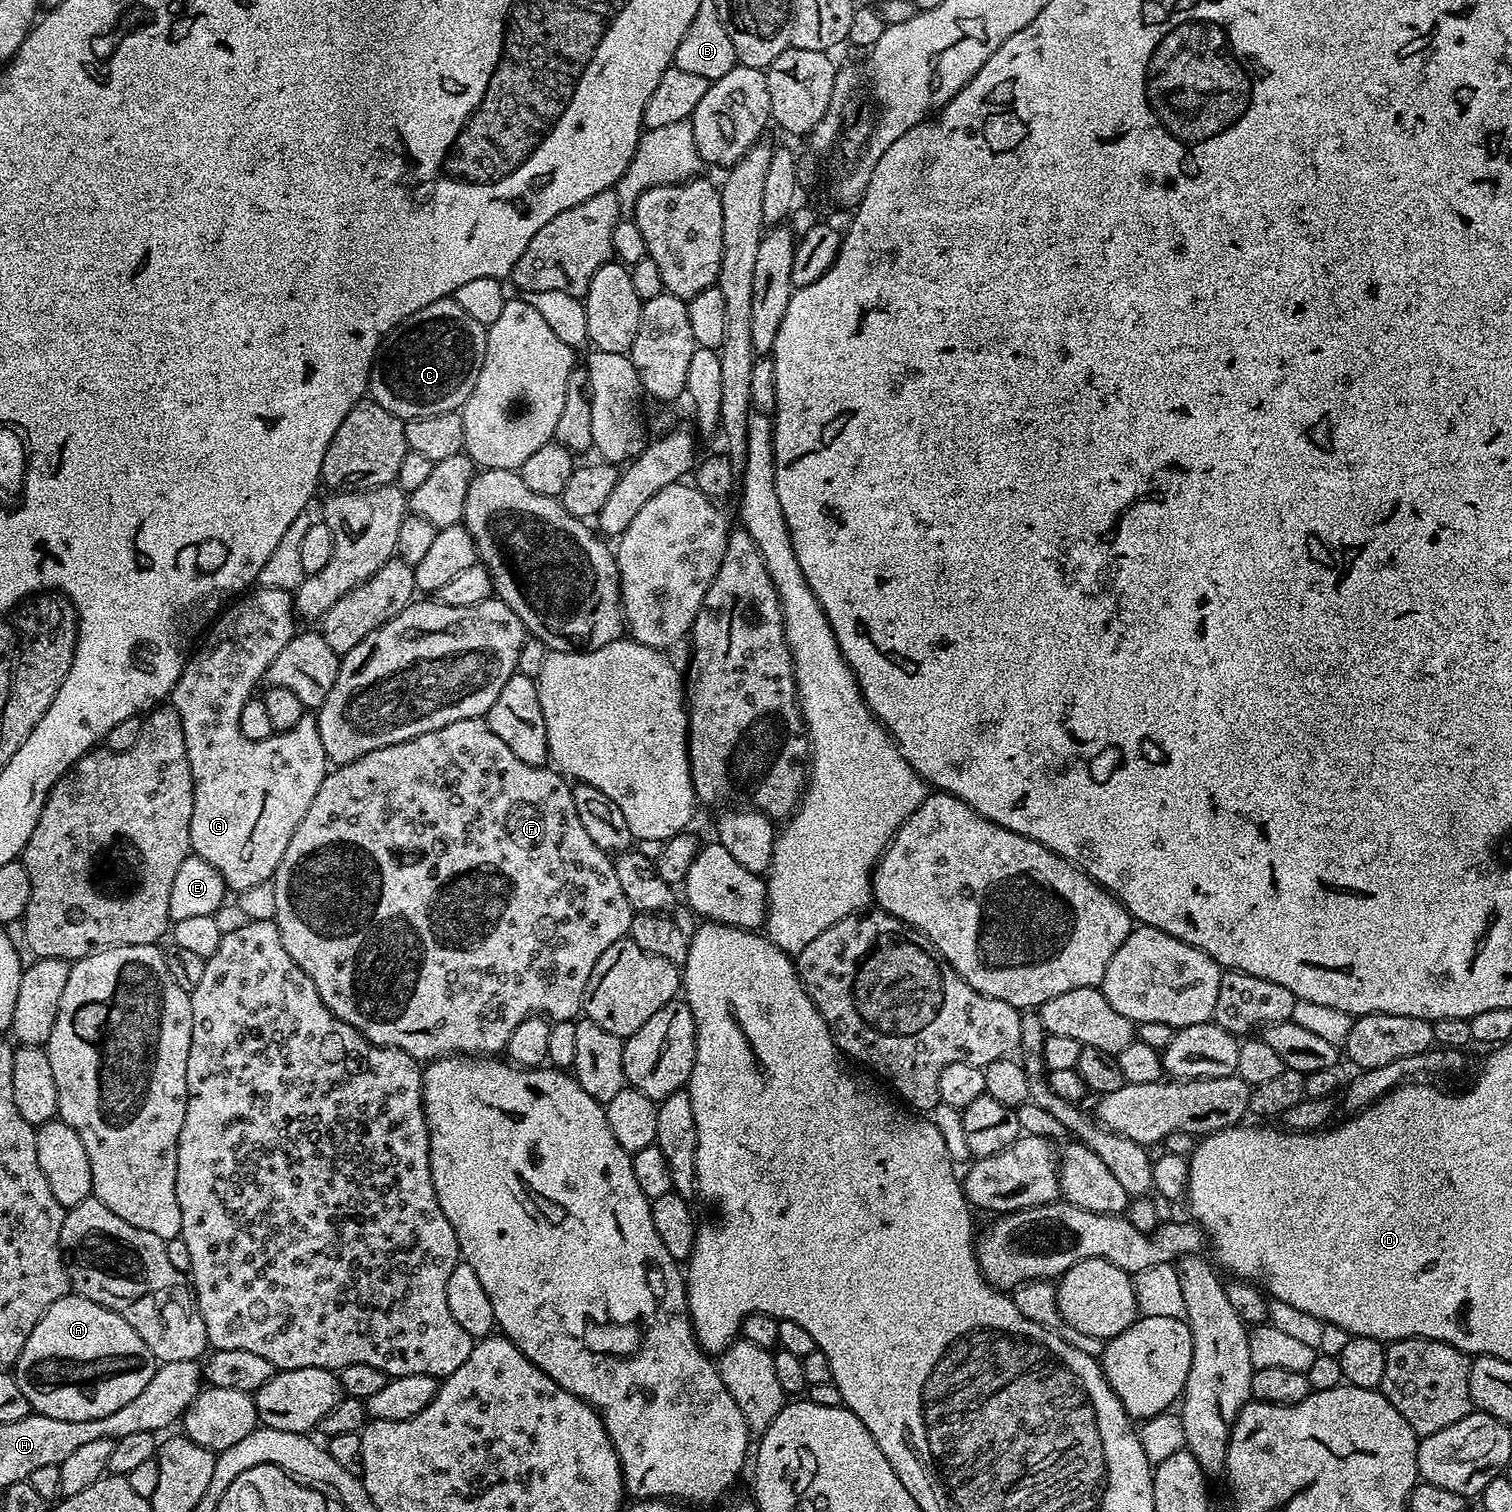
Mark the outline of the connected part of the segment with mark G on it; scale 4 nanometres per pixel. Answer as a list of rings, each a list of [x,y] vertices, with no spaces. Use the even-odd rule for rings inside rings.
[[[259,587],[241,595],[211,623],[207,634],[199,643],[201,645],[198,644],[190,654],[194,662],[190,662],[190,666],[184,666],[170,693],[170,707],[178,710],[178,718],[182,718],[186,758],[190,762],[192,775],[194,810],[190,818],[190,848],[195,855],[210,862],[210,866],[214,866],[214,870],[222,874],[225,885],[231,891],[233,888],[233,893],[236,894],[245,892],[250,886],[269,883],[276,875],[278,862],[282,862],[282,854],[286,854],[286,846],[290,846],[290,838],[294,830],[298,830],[298,822],[306,818],[306,810],[310,810],[314,794],[318,794],[324,777],[330,771],[330,761],[322,746],[322,734],[318,734],[315,715],[305,714],[292,729],[261,740],[244,737],[242,730],[236,732],[236,672],[228,672],[228,636],[220,636],[216,644],[212,644],[212,638],[220,624],[230,614],[240,610],[254,610],[256,620],[252,622],[252,626],[262,628],[260,672],[266,675],[267,668],[295,636],[298,626],[294,620],[296,611],[293,595],[284,589]],[[262,594],[266,594],[266,602],[260,600]]]

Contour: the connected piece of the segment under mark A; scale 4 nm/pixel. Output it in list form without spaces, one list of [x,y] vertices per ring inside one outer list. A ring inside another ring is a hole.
[[[69,1294],[58,1298],[58,1302],[54,1302],[54,1306],[50,1306],[46,1310],[46,1314],[42,1314],[42,1318],[38,1318],[38,1326],[34,1326],[34,1330],[30,1330],[30,1338],[26,1338],[26,1346],[22,1346],[22,1354],[16,1359],[14,1375],[22,1394],[26,1394],[26,1402],[30,1402],[33,1413],[50,1418],[62,1418],[66,1422],[86,1422],[90,1418],[106,1418],[106,1414],[114,1414],[114,1410],[126,1406],[126,1402],[131,1402],[144,1389],[146,1382],[150,1382],[150,1378],[154,1378],[157,1367],[158,1361],[155,1354],[148,1349],[146,1342],[142,1342],[142,1338],[138,1338],[134,1326],[130,1326],[130,1322],[126,1322],[126,1318],[114,1314],[98,1302],[87,1300],[85,1296]]]

